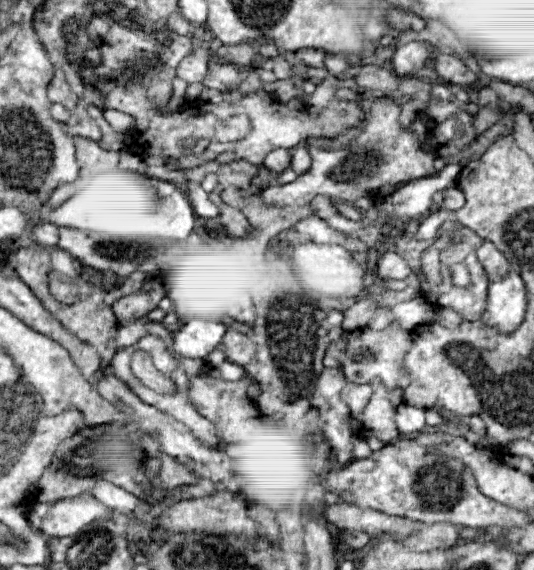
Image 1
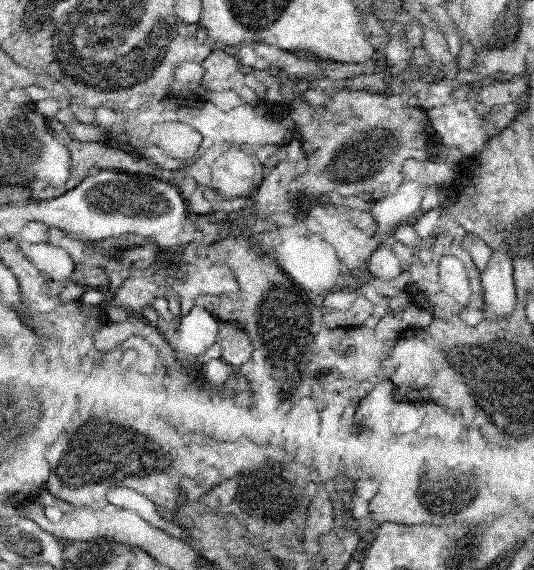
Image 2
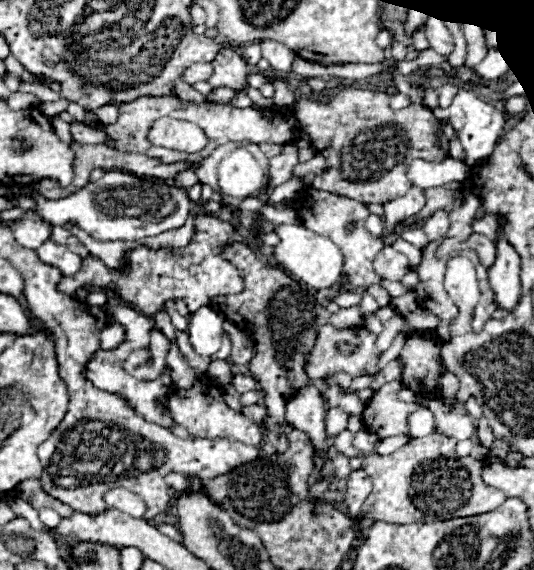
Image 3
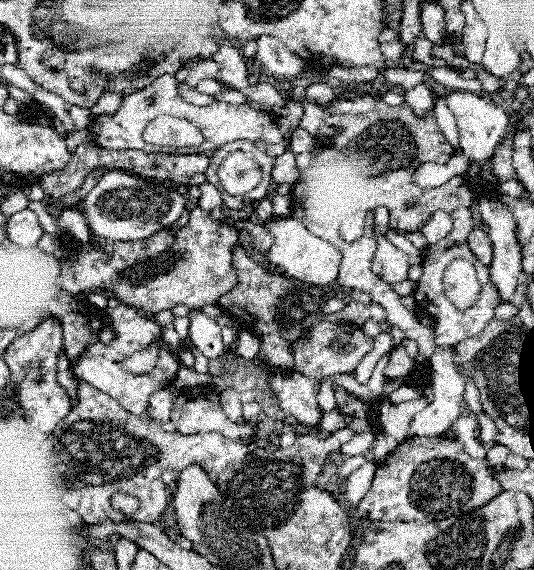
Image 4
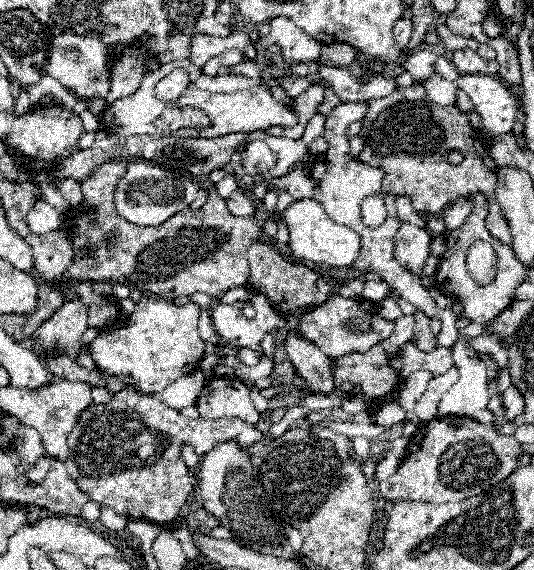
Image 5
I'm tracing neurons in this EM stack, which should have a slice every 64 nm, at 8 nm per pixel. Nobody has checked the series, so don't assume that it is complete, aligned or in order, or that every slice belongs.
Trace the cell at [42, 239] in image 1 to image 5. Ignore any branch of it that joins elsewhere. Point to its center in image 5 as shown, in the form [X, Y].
[42, 219]

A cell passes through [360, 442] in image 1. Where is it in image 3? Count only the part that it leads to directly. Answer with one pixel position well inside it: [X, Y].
[343, 443]

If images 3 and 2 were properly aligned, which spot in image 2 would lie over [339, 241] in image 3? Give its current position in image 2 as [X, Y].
[332, 240]

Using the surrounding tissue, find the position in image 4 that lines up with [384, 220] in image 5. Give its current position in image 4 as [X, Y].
[363, 238]

